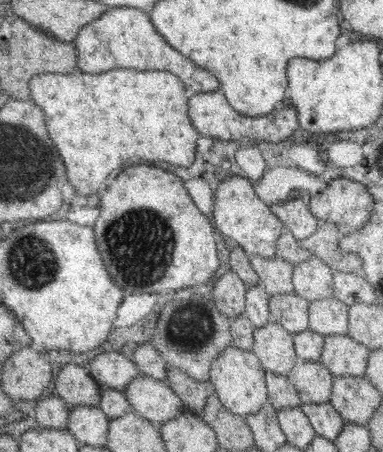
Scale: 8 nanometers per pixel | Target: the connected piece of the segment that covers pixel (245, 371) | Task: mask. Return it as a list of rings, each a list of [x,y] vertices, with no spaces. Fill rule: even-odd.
[[[229,345],[211,361],[209,379],[215,386],[216,394],[223,406],[230,412],[245,417],[247,414],[257,413],[268,401],[266,372],[253,351]]]

